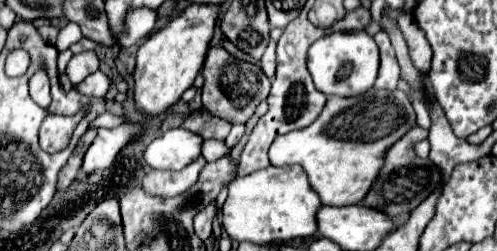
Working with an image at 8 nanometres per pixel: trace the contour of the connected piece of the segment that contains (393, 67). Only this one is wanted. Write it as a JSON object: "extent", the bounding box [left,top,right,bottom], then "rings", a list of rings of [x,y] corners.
{"extent":[375,32,399,90],"rings":[[[379,32],[375,36],[375,42],[381,50],[381,66],[379,66],[379,76],[375,80],[375,88],[383,88],[383,90],[395,90],[397,82],[399,82],[399,64],[395,58],[395,50],[391,46],[391,40],[387,36],[387,32]]]}

